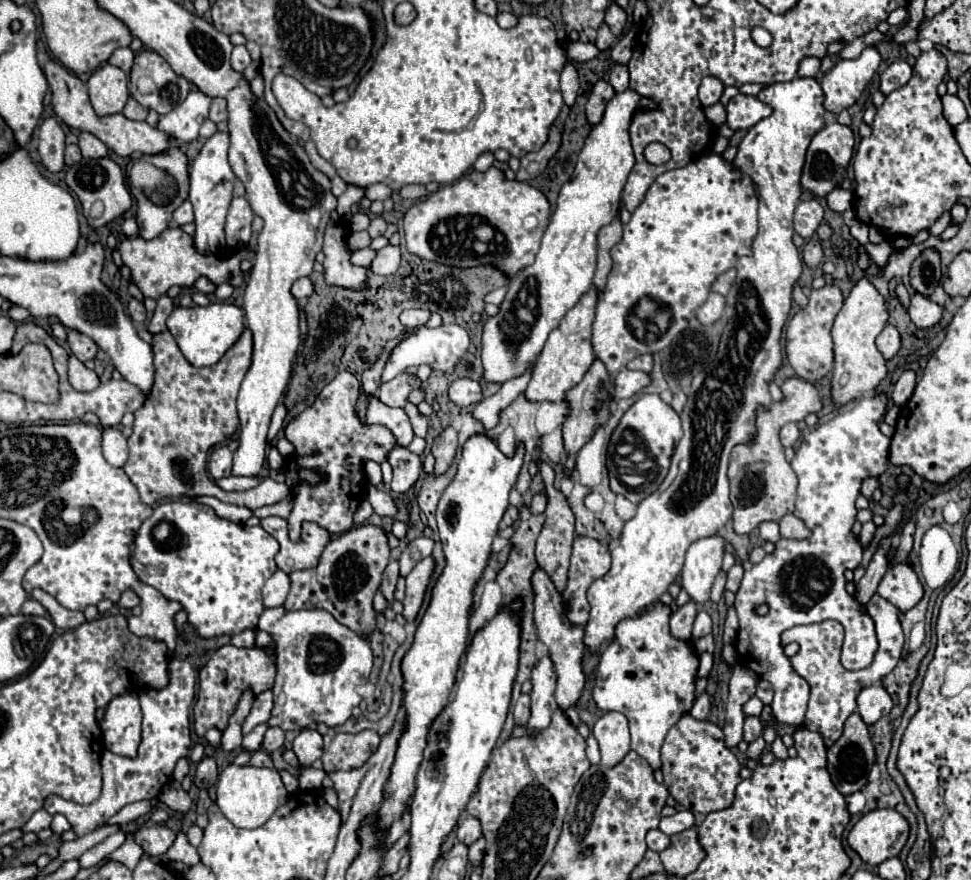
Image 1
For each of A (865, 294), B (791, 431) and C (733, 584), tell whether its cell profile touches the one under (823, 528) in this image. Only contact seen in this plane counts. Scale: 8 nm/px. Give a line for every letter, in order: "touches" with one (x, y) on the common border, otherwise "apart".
A: touches (854, 401)
B: touches (799, 440)
C: touches (740, 582)

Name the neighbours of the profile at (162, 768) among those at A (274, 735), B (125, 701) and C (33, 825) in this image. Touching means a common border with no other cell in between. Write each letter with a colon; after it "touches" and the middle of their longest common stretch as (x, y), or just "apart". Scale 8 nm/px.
A: apart
B: touches (140, 739)
C: touches (46, 811)

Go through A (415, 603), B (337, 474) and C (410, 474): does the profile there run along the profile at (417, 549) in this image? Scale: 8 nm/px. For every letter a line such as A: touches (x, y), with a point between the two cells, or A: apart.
A: touches (416, 564)
B: apart
C: apart

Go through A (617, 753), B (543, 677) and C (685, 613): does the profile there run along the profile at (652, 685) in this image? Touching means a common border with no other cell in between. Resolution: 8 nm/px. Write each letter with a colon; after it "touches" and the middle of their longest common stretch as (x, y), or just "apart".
A: touches (627, 721)
B: apart
C: touches (670, 628)

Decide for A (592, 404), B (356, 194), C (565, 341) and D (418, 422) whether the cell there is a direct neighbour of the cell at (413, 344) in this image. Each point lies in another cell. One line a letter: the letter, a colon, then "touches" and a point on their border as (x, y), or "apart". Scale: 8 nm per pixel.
A: apart
B: apart
C: apart
D: apart

